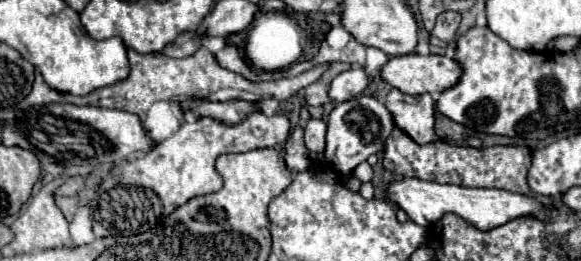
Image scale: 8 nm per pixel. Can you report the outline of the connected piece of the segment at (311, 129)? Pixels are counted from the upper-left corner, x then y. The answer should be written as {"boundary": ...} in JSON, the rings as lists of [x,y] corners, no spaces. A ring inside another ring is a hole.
{"boundary":[[[311,118],[305,126],[305,148],[315,154],[323,154],[325,150],[325,134],[327,134],[327,124],[323,120]]]}

